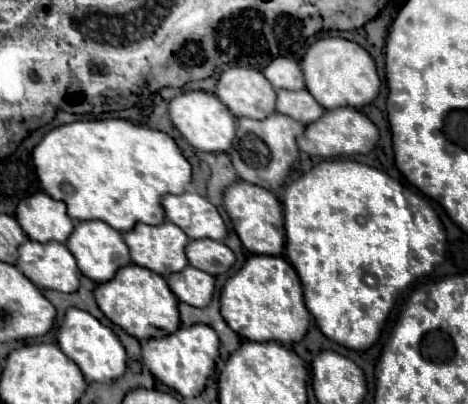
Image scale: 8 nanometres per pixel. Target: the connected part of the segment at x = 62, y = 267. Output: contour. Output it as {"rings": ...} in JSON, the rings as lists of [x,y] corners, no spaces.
{"rings":[[[27,239],[19,247],[17,269],[39,289],[73,293],[79,289],[79,269],[75,257],[63,243],[37,243]]]}

